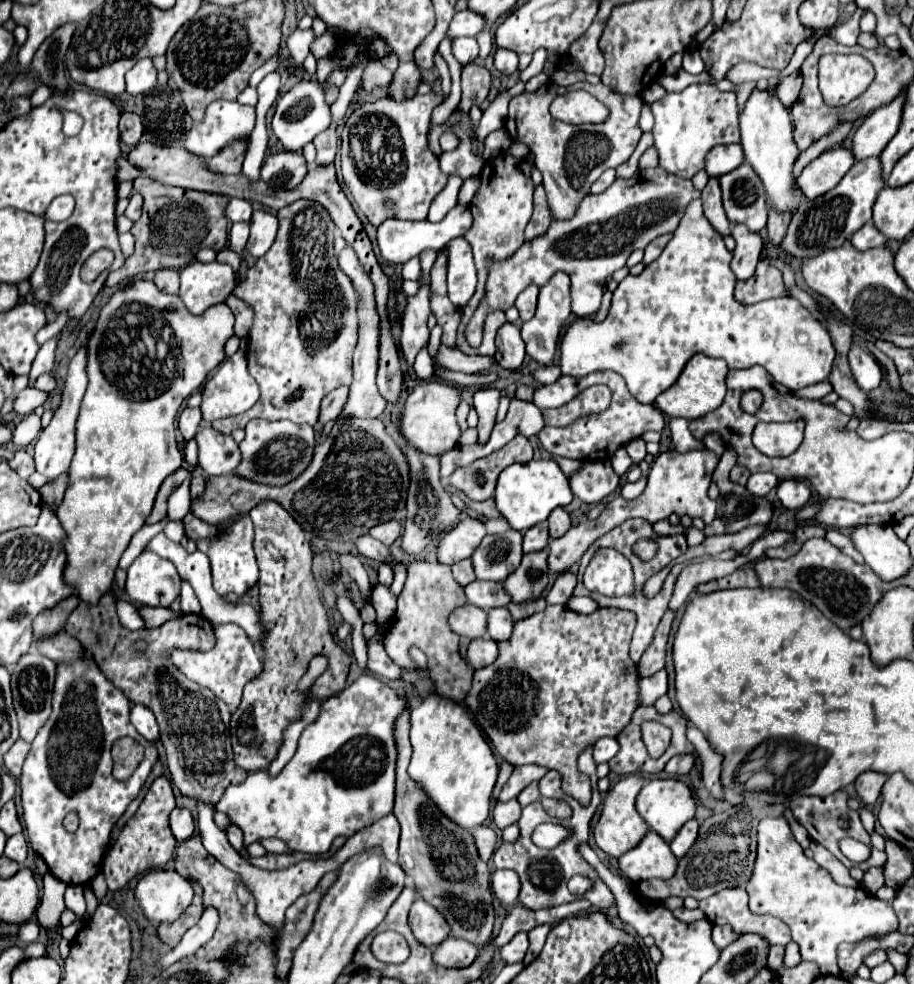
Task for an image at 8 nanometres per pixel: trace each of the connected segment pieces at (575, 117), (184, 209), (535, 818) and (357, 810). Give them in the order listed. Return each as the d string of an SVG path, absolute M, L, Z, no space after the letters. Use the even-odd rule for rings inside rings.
M575 90L553 100L551 116L569 124L599 124L609 118L609 108L591 94Z
M139 176L133 186L145 200L143 216L131 228L131 234L135 236L135 252L125 260L119 270L109 272L105 282L107 286L117 286L127 278L145 272L155 272L161 268L179 270L191 264L201 248L213 248L219 252L227 244L225 208L229 204L229 196L175 188L151 180L149 176Z
M585 750L585 752L579 756L577 768L579 768L579 772L587 774L587 776L591 778L591 782L593 782L593 800L591 800L591 804L589 804L587 808L583 808L583 806L579 806L573 798L565 796L565 794L561 792L561 774L555 772L555 770L549 770L549 772L539 780L541 796L567 802L569 808L573 810L573 816L571 816L571 818L565 818L565 820L555 818L555 816L549 816L549 814L543 810L541 802L533 802L533 804L529 804L529 806L523 808L521 818L519 818L519 822L517 822L517 826L519 826L519 838L517 838L515 842L501 842L501 846L497 846L497 850L493 852L493 864L495 864L495 868L511 868L511 870L515 870L515 872L519 874L519 878L521 878L521 894L519 894L519 900L521 900L523 906L527 906L527 908L531 908L531 910L551 908L551 906L559 906L559 904L563 904L563 902L575 900L577 896L573 896L573 894L567 890L567 880L569 880L571 876L575 876L575 874L581 874L581 876L585 876L585 878L589 878L589 880L593 882L593 888L587 890L585 894L587 894L589 902L591 902L597 910L615 906L615 898L613 898L611 890L609 890L609 888L605 886L605 882L599 878L597 870L579 854L579 846L581 846L581 844L587 844L587 840L589 840L589 822L591 822L591 818L593 818L593 814L595 814L599 802L601 802L601 796L599 796L599 790L597 790L597 774L595 774L595 768L597 768L597 766L595 766L595 762L593 762L593 758L591 758L591 750ZM543 822L555 822L555 824L573 826L573 836L571 836L567 842L563 842L559 848L553 848L553 850L537 848L537 846L531 842L531 832L535 830L535 826L539 826L539 824L543 824Z
M369 672L361 674L349 688L343 688L323 702L319 718L303 730L295 756L277 776L269 776L267 770L251 772L243 784L227 788L217 802L217 810L225 812L231 822L243 830L245 846L265 838L281 838L299 852L329 852L337 836L351 838L359 830L371 826L371 822L391 814L395 798L395 740L391 726L403 708L405 700L393 688Z

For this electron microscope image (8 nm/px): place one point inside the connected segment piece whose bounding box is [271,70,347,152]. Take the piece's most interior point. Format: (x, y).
(301, 113)

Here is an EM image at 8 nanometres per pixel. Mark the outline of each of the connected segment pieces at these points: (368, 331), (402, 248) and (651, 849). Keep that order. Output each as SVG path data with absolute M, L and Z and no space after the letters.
M347 246L345 250L341 250L341 254L337 256L339 260L339 268L351 278L353 288L357 292L357 300L359 300L359 340L357 340L357 348L353 354L353 382L351 382L351 392L349 392L349 400L347 406L343 408L343 416L359 416L359 418L379 418L381 412L385 410L387 402L383 402L377 384L375 384L375 376L377 376L377 364L379 364L379 336L381 336L381 320L379 320L379 310L375 304L375 290L373 290L373 282L367 276L363 264L359 262L359 256L355 254L355 250L351 246Z
M457 204L441 222L433 224L429 220L421 220L421 222L407 222L407 220L397 220L397 218L389 218L385 220L379 228L377 228L377 242L379 242L379 250L381 256L391 262L391 264L405 264L409 258L419 256L423 250L435 250L439 252L447 242L451 242L453 238L463 236L467 230L471 228L471 212L467 210L467 206Z
M649 832L631 852L619 858L619 868L623 876L633 882L651 878L671 878L675 874L677 858L669 844L659 838L659 834Z

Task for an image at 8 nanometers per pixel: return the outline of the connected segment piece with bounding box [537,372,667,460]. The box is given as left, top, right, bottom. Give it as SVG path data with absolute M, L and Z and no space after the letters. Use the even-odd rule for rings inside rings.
M615 372L589 374L587 386L591 386L591 384L607 384L613 390L611 408L607 408L607 412L603 412L601 416L579 418L579 422L573 422L567 428L545 426L537 436L539 436L541 446L549 454L575 458L575 460L611 460L613 454L621 446L643 436L645 432L663 432L663 428L667 426L663 414L653 404L641 404L631 396L631 392L627 390L627 386L625 386L623 378L619 378L619 374L615 374Z

